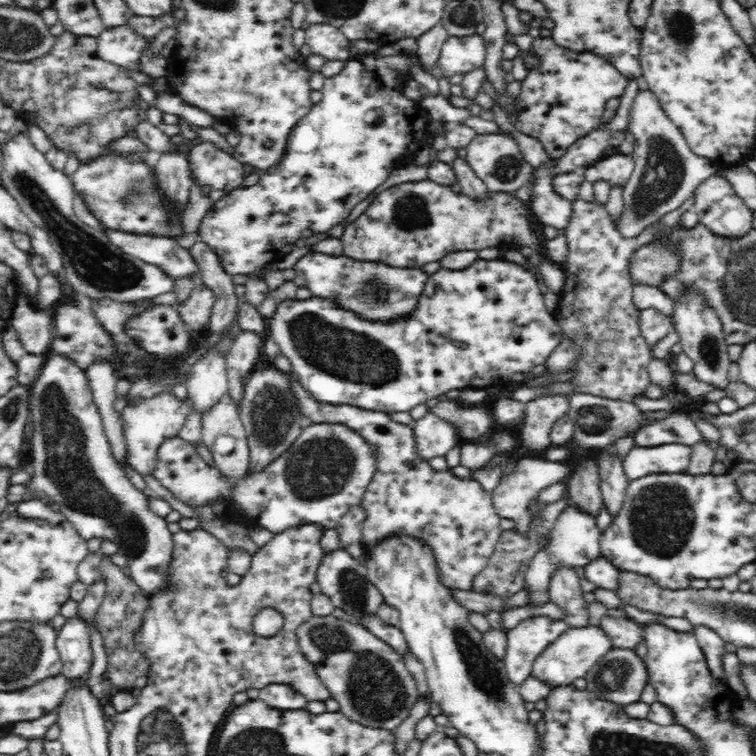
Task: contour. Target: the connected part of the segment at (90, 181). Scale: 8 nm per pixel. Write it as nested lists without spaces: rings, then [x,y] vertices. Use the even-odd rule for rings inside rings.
[[[140,152],[130,156],[99,154],[90,161],[82,162],[71,174],[74,192],[81,194],[94,214],[106,229],[118,229],[126,233],[173,237],[184,234],[184,212],[188,203],[170,202],[161,191],[155,170],[144,162]]]

